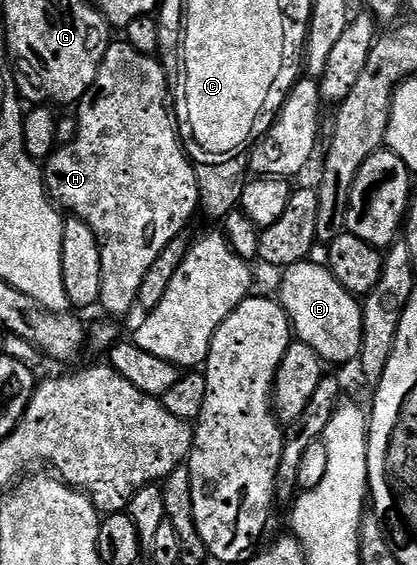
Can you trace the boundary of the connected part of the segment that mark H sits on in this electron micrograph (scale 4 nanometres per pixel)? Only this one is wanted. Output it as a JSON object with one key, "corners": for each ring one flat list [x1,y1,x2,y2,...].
{"corners":[[127,43,109,44,106,55,100,64,98,75,94,83,86,91,86,95,78,102,78,122,77,135,69,145,61,145,47,158,43,166,44,183,48,187,48,195,61,210,67,211,71,216,82,219,90,231,98,239,98,247,102,251,102,291,100,292,99,308,104,308,106,312,113,313,116,317,124,317,131,309,134,309,138,299,138,287,142,287,142,279,146,279,146,271,154,267,154,259,166,251,166,247,172,240,181,236,188,225,188,220,200,209,200,192,198,191,198,179,193,162,188,162,188,157,184,154,184,149,180,146,180,137,176,134,176,125,172,122,172,113,168,110,170,106,170,90,168,88,168,77,164,74,163,67,155,56,133,49]]}

